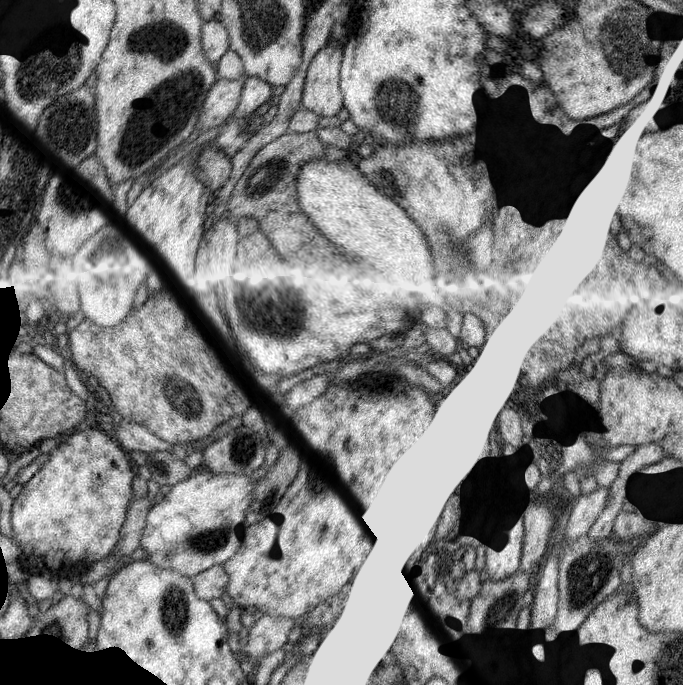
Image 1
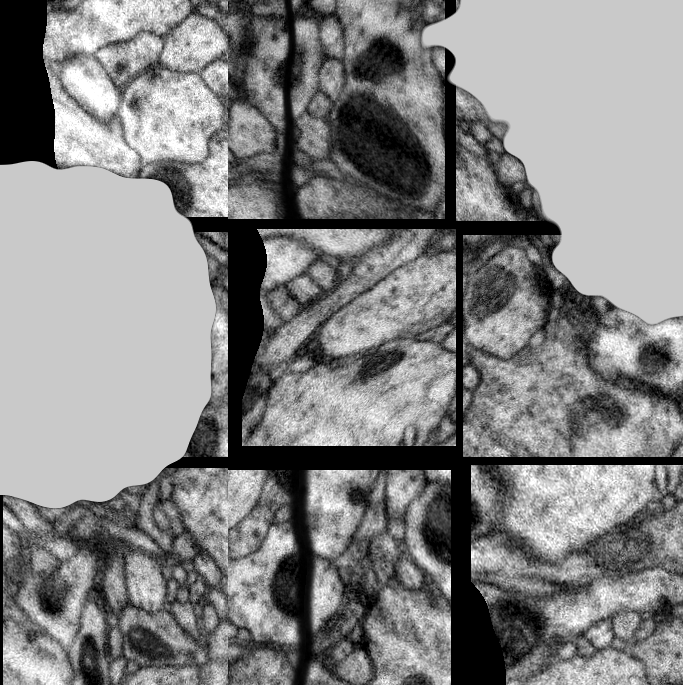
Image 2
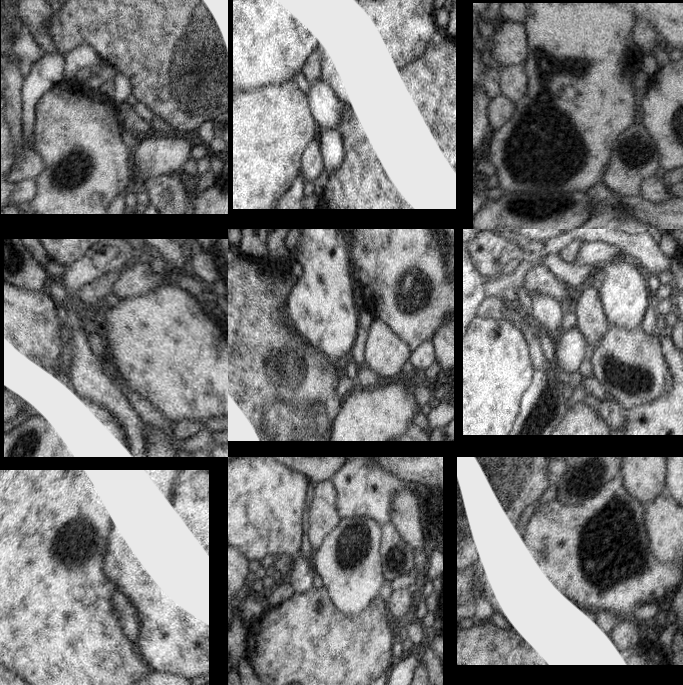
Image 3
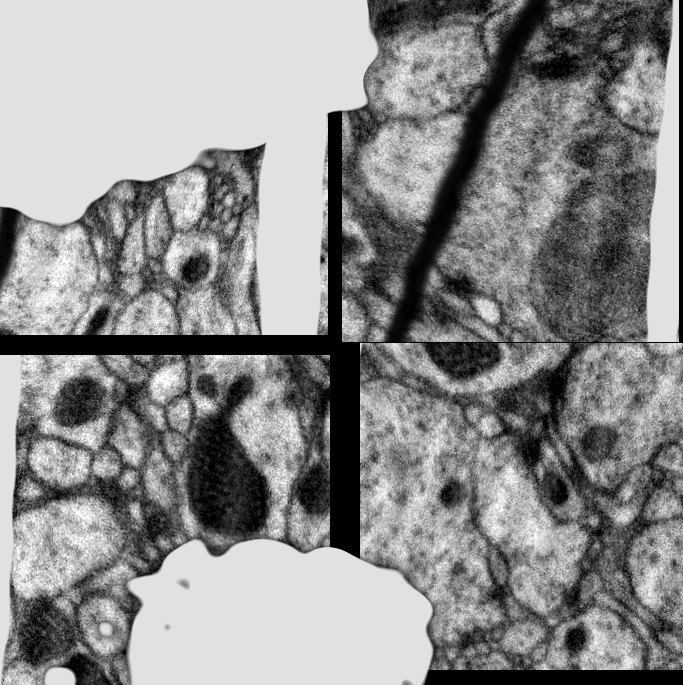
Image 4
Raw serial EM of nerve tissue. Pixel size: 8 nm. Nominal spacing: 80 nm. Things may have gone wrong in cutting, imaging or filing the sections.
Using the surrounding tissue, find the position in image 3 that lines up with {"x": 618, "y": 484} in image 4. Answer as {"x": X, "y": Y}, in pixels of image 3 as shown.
{"x": 81, "y": 257}

